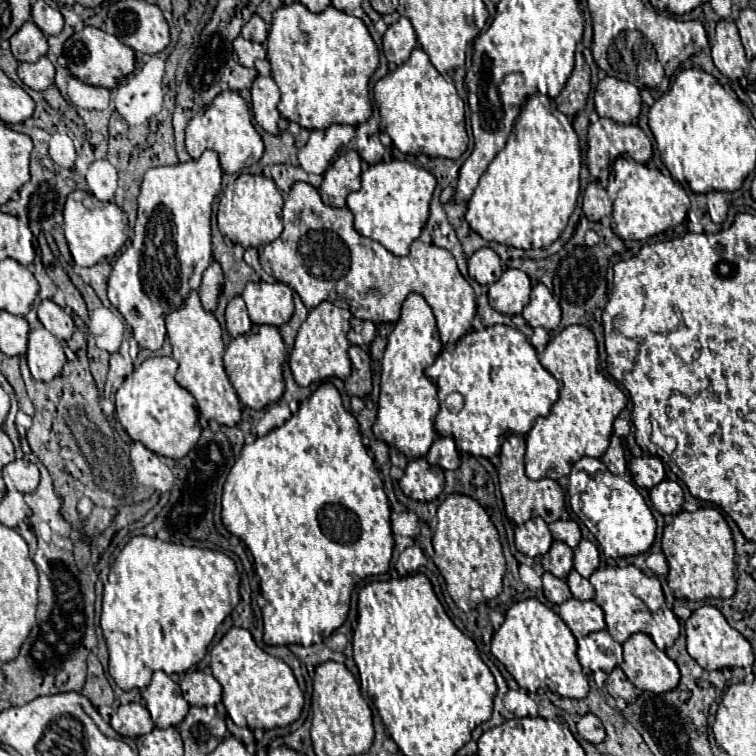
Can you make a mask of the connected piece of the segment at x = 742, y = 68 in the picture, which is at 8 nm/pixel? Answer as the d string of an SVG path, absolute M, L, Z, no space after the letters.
M722 19L716 23L716 35L712 39L712 59L718 71L730 79L740 79L746 75L746 71L750 71L736 23L732 19Z

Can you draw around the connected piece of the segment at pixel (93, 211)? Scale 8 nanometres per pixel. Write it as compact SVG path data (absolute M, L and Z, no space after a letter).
M72 191L66 197L66 205L64 205L64 233L66 233L66 241L70 247L70 253L76 261L76 265L82 267L92 267L98 261L116 255L124 241L128 239L126 233L126 223L124 223L124 213L116 203L102 203L98 199L94 199L94 195L90 195L88 191Z

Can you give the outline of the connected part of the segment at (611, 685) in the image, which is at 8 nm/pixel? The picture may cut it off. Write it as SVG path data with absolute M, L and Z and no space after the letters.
M616 667L608 679L606 679L606 687L608 687L608 693L616 699L616 697L622 697L626 703L634 703L634 699L638 697L636 695L636 687L628 681L628 677L624 675L624 671L620 667Z

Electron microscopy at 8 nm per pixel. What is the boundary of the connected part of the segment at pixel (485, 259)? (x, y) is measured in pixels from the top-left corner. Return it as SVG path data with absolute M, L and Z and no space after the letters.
M478 249L468 259L468 275L480 285L490 285L498 281L502 275L502 265L500 265L500 257L496 255L496 251Z

